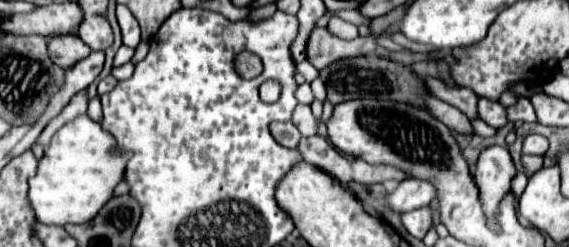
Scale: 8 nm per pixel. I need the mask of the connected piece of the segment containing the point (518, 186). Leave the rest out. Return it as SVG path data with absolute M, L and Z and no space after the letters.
M518 171L518 173L516 173L516 177L514 177L514 181L512 181L512 191L514 191L516 197L515 201L516 214L518 217L518 221L522 221L524 225L530 225L530 223L528 223L528 221L524 221L524 218L521 217L520 213L518 213L518 205L522 191L524 191L527 183L528 183L528 177L526 177L526 175L522 173L522 171Z

